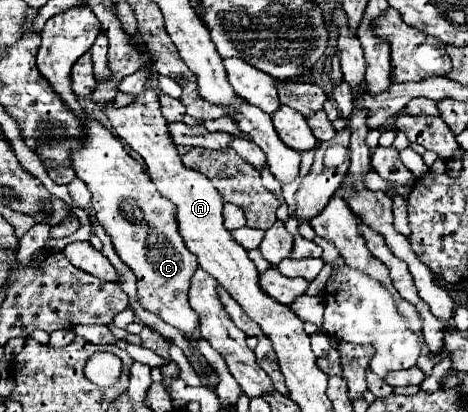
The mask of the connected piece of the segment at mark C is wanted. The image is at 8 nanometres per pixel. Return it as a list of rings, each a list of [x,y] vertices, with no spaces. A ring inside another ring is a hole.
[[[88,120],[86,138],[84,148],[72,154],[72,168],[88,184],[94,216],[112,238],[116,254],[136,274],[142,308],[158,314],[180,332],[192,334],[200,326],[200,314],[188,304],[188,280],[198,262],[178,232],[176,208],[156,190],[142,164],[128,154],[120,138],[100,122]]]

